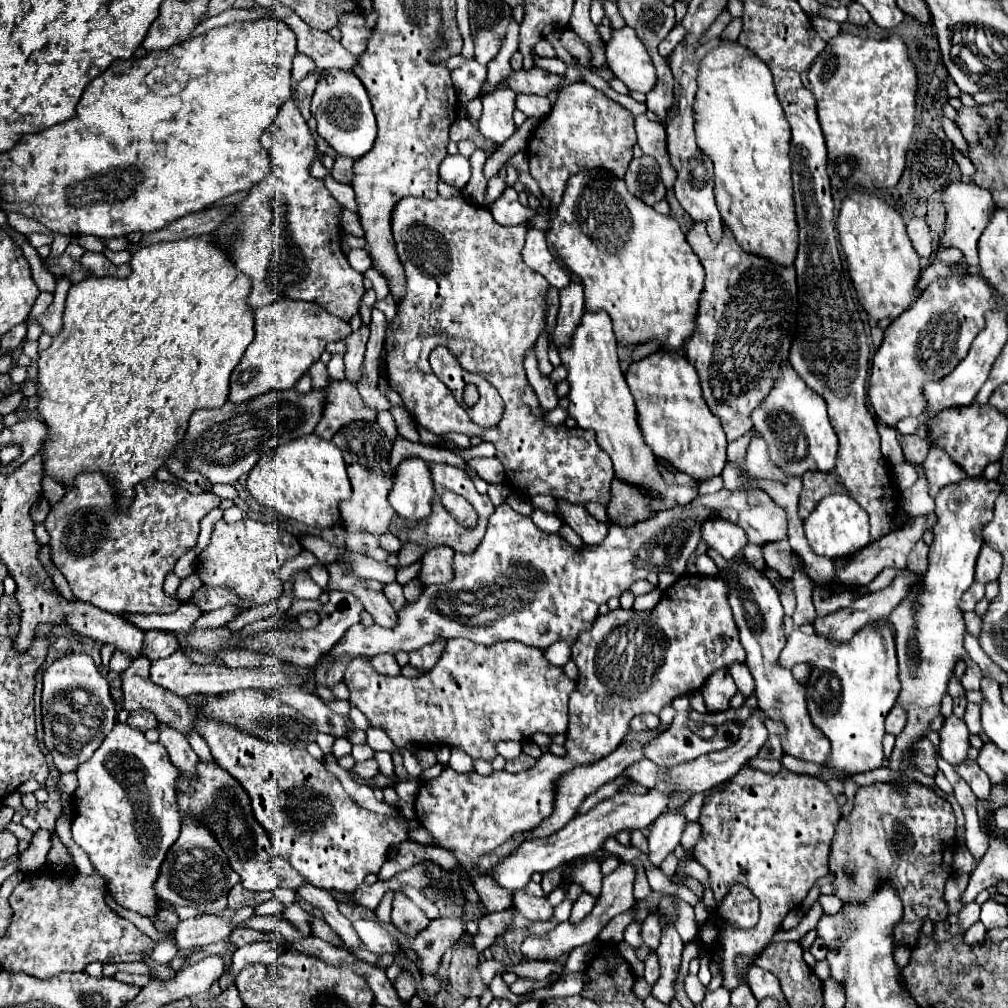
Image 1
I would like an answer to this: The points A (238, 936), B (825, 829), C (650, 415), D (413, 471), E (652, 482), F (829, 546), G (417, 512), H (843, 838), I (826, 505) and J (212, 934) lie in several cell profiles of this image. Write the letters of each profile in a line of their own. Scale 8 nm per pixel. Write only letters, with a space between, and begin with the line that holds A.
A
B
C
D G
E
F I
H
J

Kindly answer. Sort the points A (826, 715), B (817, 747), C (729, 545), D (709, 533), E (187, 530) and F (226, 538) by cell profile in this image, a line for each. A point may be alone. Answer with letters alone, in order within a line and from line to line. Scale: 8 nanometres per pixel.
A
B
C D
E
F

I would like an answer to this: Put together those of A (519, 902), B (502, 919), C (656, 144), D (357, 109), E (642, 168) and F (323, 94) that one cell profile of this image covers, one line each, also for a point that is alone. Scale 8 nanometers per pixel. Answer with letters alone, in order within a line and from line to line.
A
B
C
D F
E

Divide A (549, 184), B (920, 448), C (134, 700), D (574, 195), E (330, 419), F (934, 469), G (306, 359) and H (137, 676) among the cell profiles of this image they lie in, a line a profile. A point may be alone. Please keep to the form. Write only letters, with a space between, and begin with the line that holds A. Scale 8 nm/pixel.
A
B
C H
D
E
F
G

